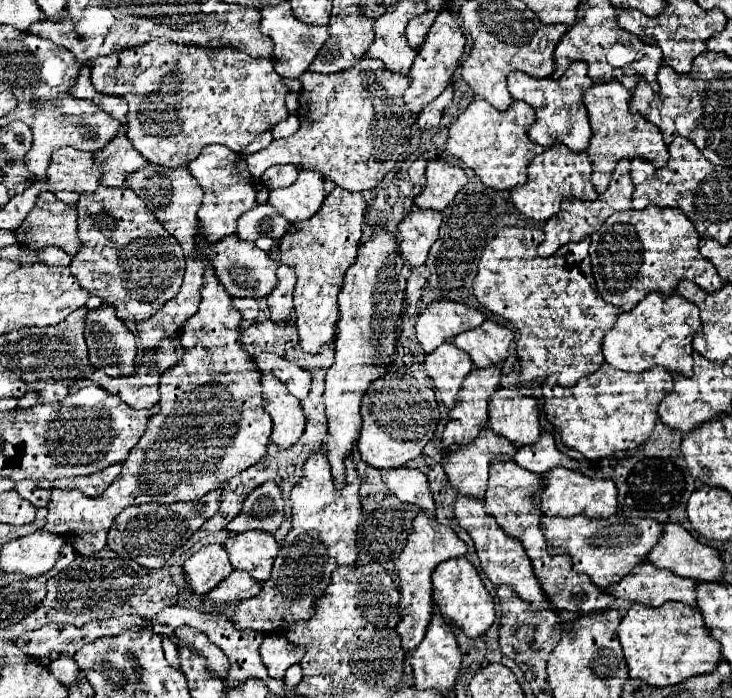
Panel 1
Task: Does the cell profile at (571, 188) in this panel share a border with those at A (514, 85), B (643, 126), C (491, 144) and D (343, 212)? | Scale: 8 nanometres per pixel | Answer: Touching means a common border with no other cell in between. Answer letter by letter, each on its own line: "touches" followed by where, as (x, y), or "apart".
A: touches (566, 146)
B: touches (591, 172)
C: touches (526, 170)
D: apart

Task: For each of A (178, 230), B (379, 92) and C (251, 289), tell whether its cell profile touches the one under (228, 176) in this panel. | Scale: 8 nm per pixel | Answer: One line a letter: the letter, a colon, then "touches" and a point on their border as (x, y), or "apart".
A: touches (202, 196)
B: touches (249, 170)
C: touches (217, 242)

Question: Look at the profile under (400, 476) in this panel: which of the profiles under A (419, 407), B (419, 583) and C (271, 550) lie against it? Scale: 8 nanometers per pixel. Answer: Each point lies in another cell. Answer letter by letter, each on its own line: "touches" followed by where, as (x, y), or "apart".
A: touches (393, 468)
B: touches (427, 513)
C: apart

